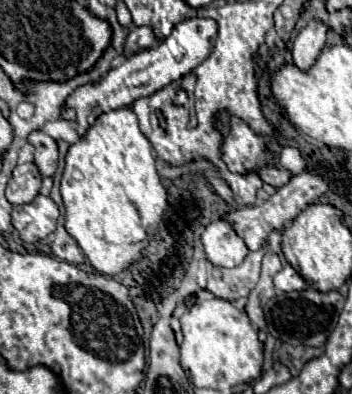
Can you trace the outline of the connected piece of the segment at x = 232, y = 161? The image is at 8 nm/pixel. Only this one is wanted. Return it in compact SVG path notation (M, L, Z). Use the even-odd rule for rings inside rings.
M231 118L231 136L223 144L223 160L233 172L251 170L261 154L261 136L257 136L241 118Z

